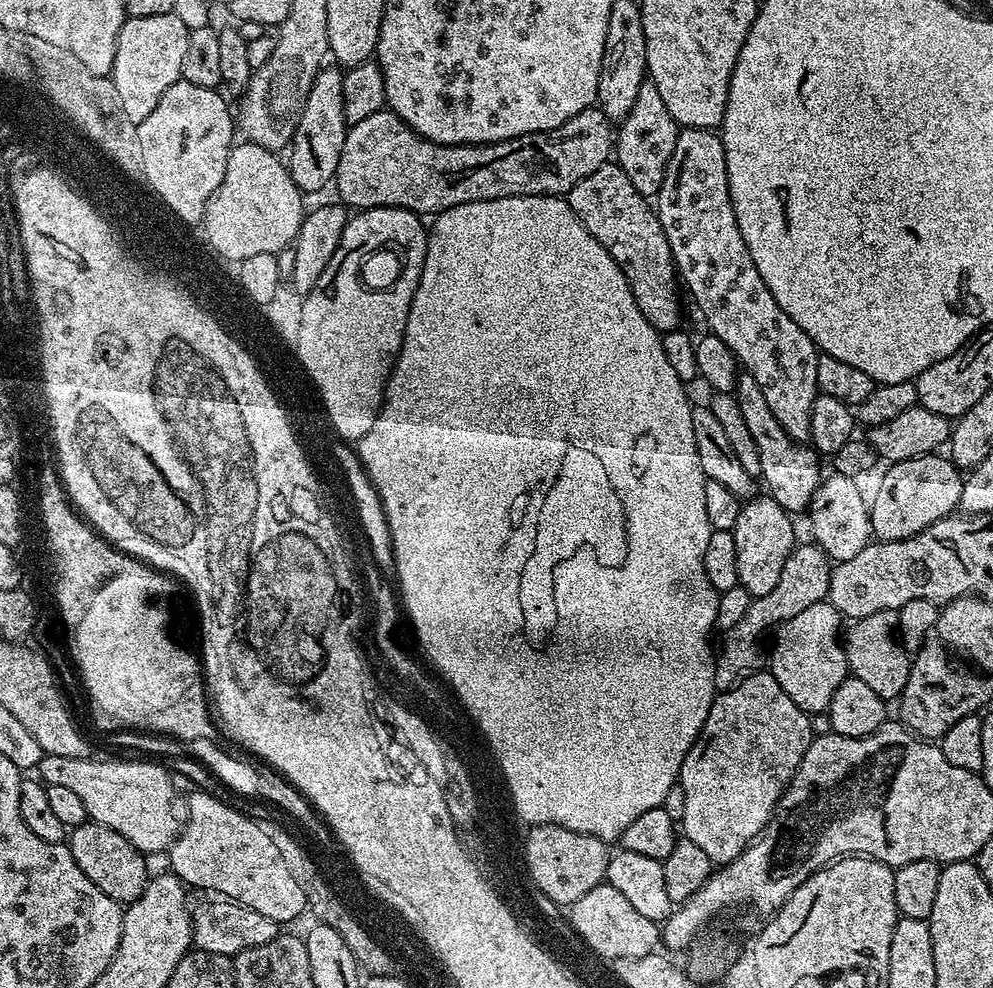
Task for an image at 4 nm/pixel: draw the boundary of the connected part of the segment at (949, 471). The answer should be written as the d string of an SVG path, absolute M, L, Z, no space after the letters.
M933 454L930 456L919 456L909 460L897 460L889 463L876 488L876 497L870 500L870 511L872 520L872 535L877 541L901 540L910 538L922 530L926 530L934 522L953 515L959 509L962 490L964 489L965 477L961 469L952 463L951 459L944 454Z

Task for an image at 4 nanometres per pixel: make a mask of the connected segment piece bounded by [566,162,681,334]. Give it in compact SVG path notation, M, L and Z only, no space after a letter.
M615 162L598 166L594 174L582 178L578 186L574 186L566 193L566 199L574 210L574 214L590 230L598 242L602 242L604 249L618 262L630 290L634 294L634 302L638 302L638 310L646 317L646 322L654 326L657 332L674 332L681 327L680 324L680 292L678 287L678 273L676 263L670 250L670 242L666 242L666 234L662 230L662 222L656 217L655 207L650 203L649 197L638 194L634 190L630 178L626 178L626 170L622 170Z

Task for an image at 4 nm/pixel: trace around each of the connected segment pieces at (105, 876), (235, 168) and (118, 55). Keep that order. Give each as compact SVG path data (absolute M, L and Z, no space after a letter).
M89 820L87 824L80 824L71 829L66 841L68 849L74 854L74 862L78 862L78 867L82 869L82 874L102 890L114 902L122 906L127 906L136 901L142 894L142 890L148 885L150 871L145 853L140 852L118 830L110 830L110 826L102 826L98 822Z
M240 142L233 147L226 162L226 174L222 178L222 186L214 190L210 202L204 211L204 233L212 236L207 245L217 257L241 257L250 254L277 254L284 251L295 241L298 230L306 215L305 197L294 178L288 172L288 165L277 153L266 150L257 144Z
M172 10L166 14L128 16L125 19L118 34L111 78L114 90L118 90L122 110L126 110L136 125L140 125L142 118L146 118L146 114L158 106L158 98L162 98L162 94L166 94L166 90L170 90L170 86L181 79L182 57L186 55L188 33L189 28Z

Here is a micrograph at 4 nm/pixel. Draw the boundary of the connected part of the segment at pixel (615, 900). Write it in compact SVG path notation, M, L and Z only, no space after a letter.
M606 882L594 886L594 890L589 890L587 894L582 894L578 902L570 905L570 912L570 927L584 941L585 949L589 953L592 951L605 956L608 962L653 955L662 940L661 925L638 914L628 899Z

